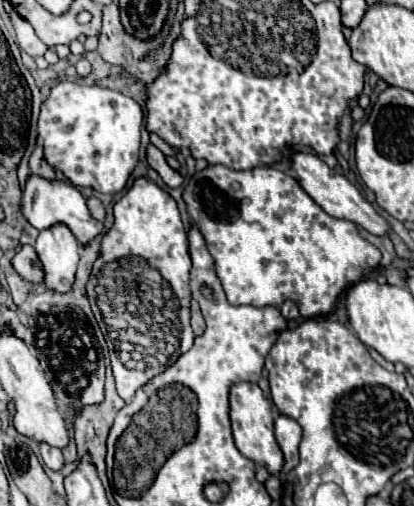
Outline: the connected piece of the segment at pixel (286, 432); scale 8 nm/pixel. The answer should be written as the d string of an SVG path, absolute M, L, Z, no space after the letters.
M279 416L275 420L275 438L277 438L277 444L285 456L285 464L283 464L283 474L291 472L297 464L299 464L299 442L301 442L301 426L287 418L287 416Z

